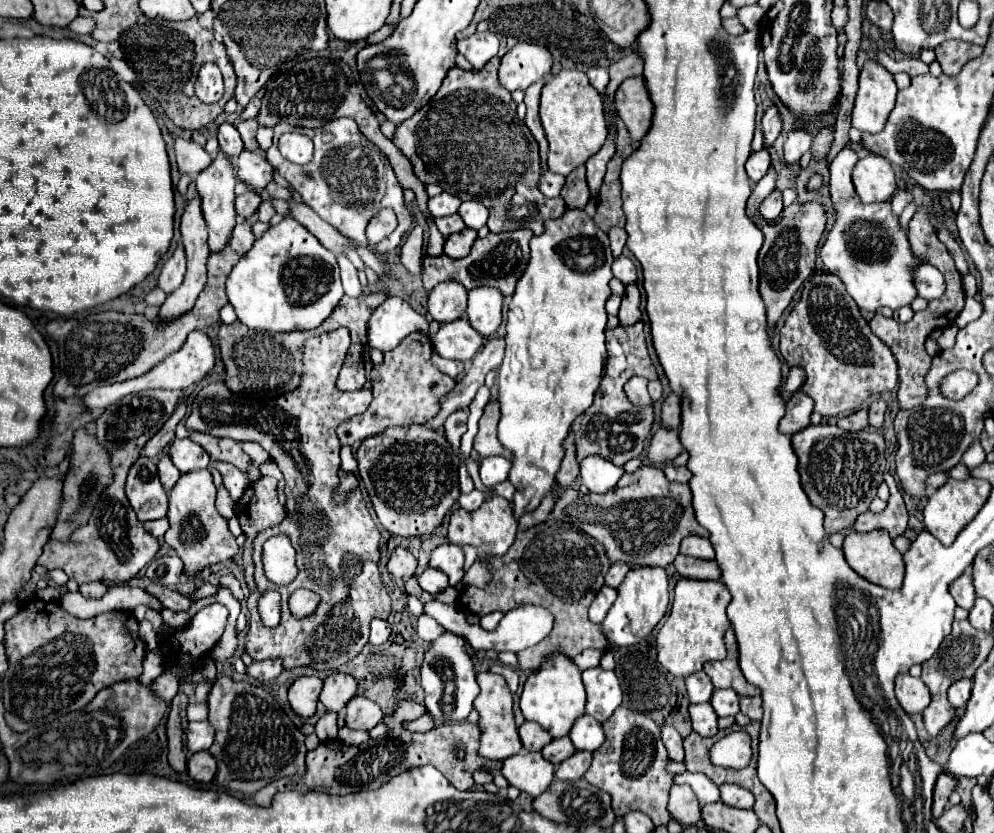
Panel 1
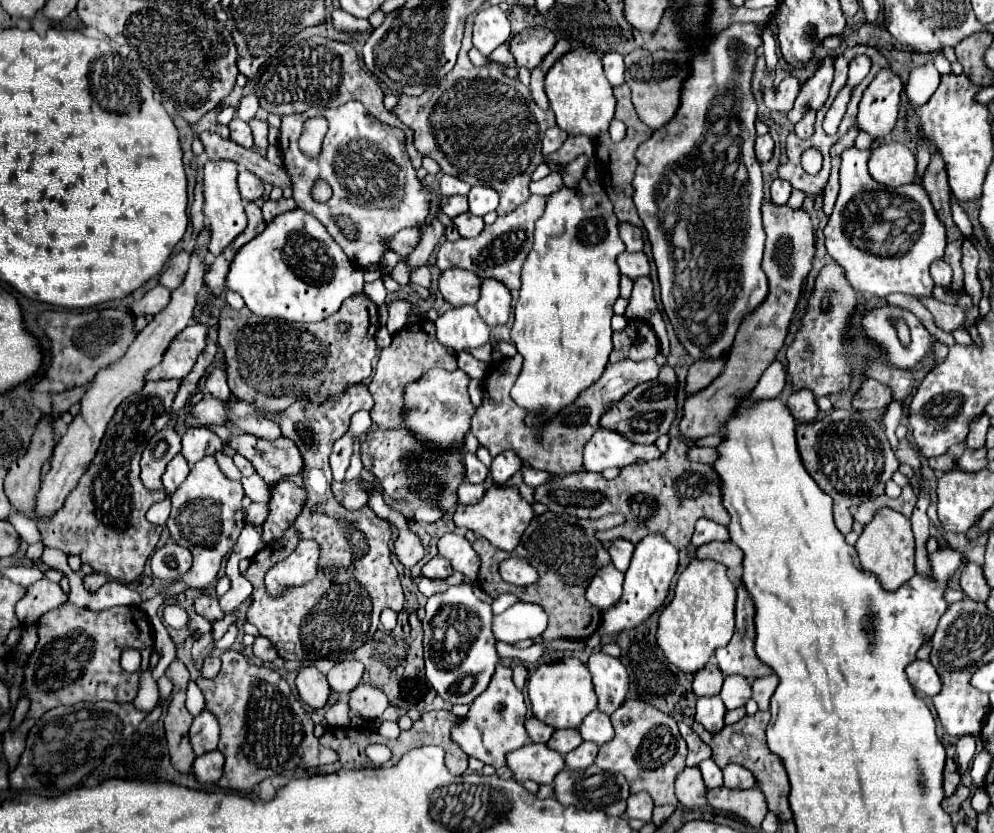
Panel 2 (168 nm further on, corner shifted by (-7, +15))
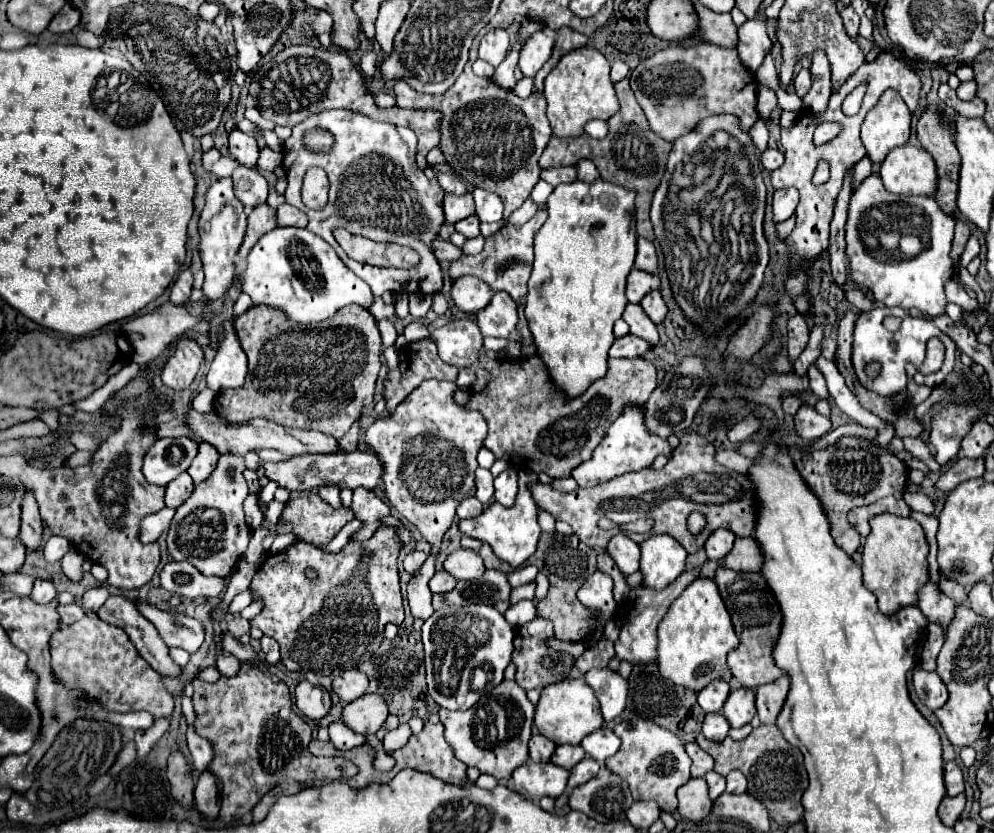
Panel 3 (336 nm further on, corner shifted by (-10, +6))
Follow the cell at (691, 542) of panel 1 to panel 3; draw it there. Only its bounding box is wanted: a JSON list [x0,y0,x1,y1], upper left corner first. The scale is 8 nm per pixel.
[706,528,736,562]

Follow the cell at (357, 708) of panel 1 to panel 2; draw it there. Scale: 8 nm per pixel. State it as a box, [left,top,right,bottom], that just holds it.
[349,685,389,721]

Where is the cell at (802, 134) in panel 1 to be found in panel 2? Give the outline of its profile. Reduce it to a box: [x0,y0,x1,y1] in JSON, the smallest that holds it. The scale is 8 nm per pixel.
[787,57,833,125]

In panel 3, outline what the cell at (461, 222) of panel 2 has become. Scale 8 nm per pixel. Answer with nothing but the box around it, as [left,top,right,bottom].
[454,214,480,238]

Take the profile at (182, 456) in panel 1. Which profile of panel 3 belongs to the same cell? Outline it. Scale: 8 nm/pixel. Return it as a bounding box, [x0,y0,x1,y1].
[188,442,218,484]

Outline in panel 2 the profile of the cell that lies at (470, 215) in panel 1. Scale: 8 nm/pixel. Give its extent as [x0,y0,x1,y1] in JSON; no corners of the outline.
[469,187,499,215]

